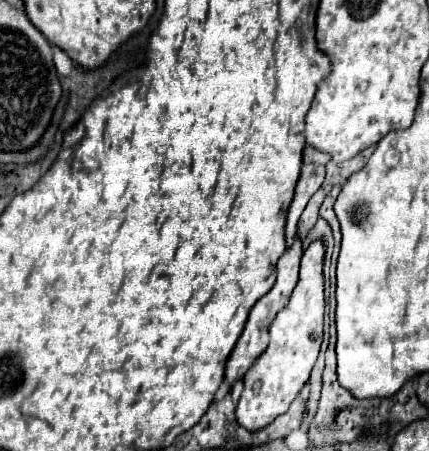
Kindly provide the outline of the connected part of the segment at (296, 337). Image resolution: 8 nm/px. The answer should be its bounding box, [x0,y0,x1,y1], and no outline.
[235,240,325,430]

